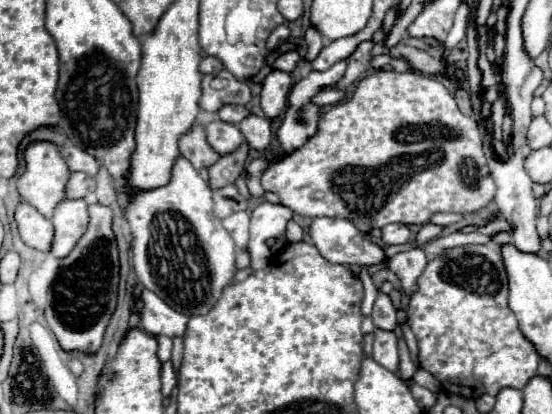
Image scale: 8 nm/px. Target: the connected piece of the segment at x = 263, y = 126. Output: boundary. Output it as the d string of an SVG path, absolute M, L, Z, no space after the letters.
M247 116L245 120L241 120L237 124L237 128L241 130L241 134L245 136L245 140L249 142L251 148L255 150L267 150L269 142L271 142L271 122L263 116Z

